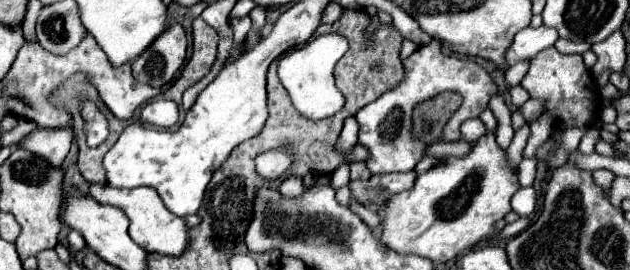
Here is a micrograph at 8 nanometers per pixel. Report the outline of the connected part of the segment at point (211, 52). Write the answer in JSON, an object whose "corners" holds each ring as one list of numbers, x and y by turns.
{"corners":[[195,18,193,20,193,56,183,68,183,72,179,74,179,78,161,96,181,104,181,94,189,86,199,82,203,76,207,76,211,66,215,64,217,42,219,42,217,32,209,24,205,24,201,18]]}

